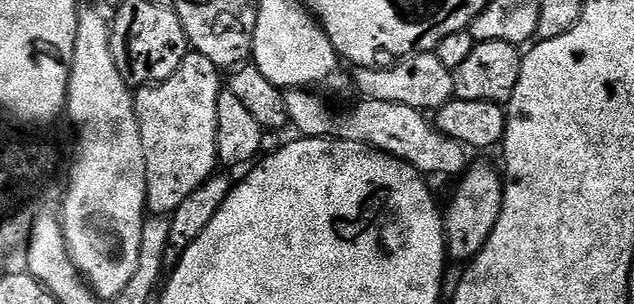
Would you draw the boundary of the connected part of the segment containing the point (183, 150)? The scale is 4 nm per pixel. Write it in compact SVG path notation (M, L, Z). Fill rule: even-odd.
M189 50L174 77L135 92L136 116L146 157L147 210L153 216L171 216L178 205L217 170L220 75L221 68L216 67L210 57Z

